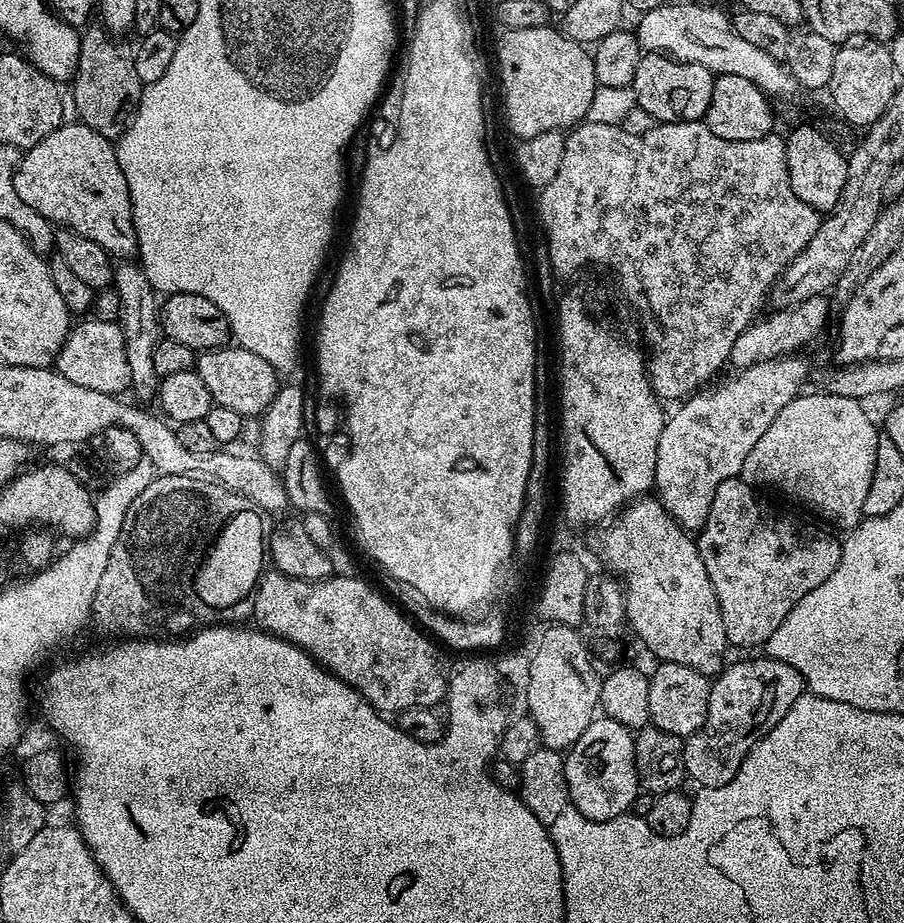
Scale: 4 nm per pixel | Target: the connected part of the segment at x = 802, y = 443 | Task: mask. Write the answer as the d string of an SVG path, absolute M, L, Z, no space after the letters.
M823 390L804 395L797 395L795 400L778 410L778 418L770 422L770 427L762 438L758 438L754 450L746 454L739 479L760 490L777 488L820 512L829 512L834 519L841 520L847 526L855 526L864 516L870 478L874 478L874 458L878 454L878 438L881 435L878 424L868 417L865 405L854 398L835 396Z

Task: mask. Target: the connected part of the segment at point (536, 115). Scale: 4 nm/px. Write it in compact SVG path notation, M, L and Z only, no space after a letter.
M552 26L542 28L531 28L530 30L514 30L513 32L505 31L504 37L500 40L500 45L496 48L496 64L500 67L500 84L504 87L504 116L508 119L508 128L520 140L529 140L538 134L547 132L558 132L561 130L571 130L581 123L587 117L590 110L590 102L594 102L594 94L597 90L596 71L592 61L592 52L585 45L574 42L566 38L563 32Z

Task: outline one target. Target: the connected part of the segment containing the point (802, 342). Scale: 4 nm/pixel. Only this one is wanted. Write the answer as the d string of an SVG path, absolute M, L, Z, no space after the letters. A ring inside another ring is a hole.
M827 295L806 298L800 304L773 311L769 320L759 319L749 324L742 334L738 334L738 342L730 350L730 364L733 369L749 368L758 362L779 360L786 356L799 353L800 348L812 344L820 336L820 331L828 324Z

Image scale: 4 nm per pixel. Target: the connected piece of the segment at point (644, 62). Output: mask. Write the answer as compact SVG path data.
M658 52L641 55L631 85L636 95L636 107L641 108L656 122L674 120L703 121L714 90L712 69L701 64L687 64Z

